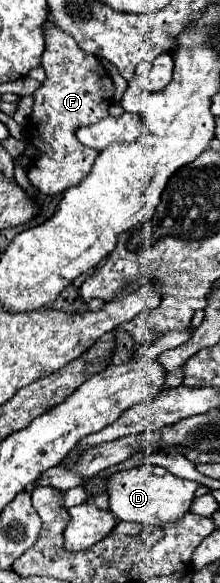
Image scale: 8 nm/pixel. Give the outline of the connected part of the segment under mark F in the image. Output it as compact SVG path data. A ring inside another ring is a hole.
M51 16L41 28L45 40L41 66L47 78L33 92L33 114L25 124L29 144L37 150L31 158L27 176L43 196L55 198L67 188L81 184L91 172L99 152L85 148L75 138L75 132L109 116L109 100L113 98L115 86L109 72L99 64L99 58L83 52L77 42L73 42L71 36L51 20Z

